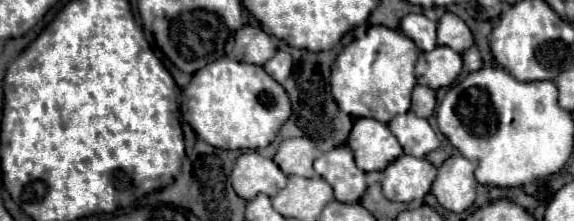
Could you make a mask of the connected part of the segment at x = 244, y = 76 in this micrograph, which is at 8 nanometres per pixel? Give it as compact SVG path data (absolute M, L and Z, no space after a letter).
M225 57L193 75L191 83L183 89L181 113L197 137L213 147L225 151L259 149L267 147L289 119L291 103L285 89L263 67Z

